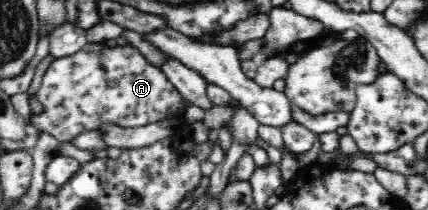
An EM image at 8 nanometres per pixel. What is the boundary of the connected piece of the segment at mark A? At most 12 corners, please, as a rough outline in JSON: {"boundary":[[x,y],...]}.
{"boundary":[[129,44],[54,59],[29,124],[59,143],[164,121],[184,99]]}

